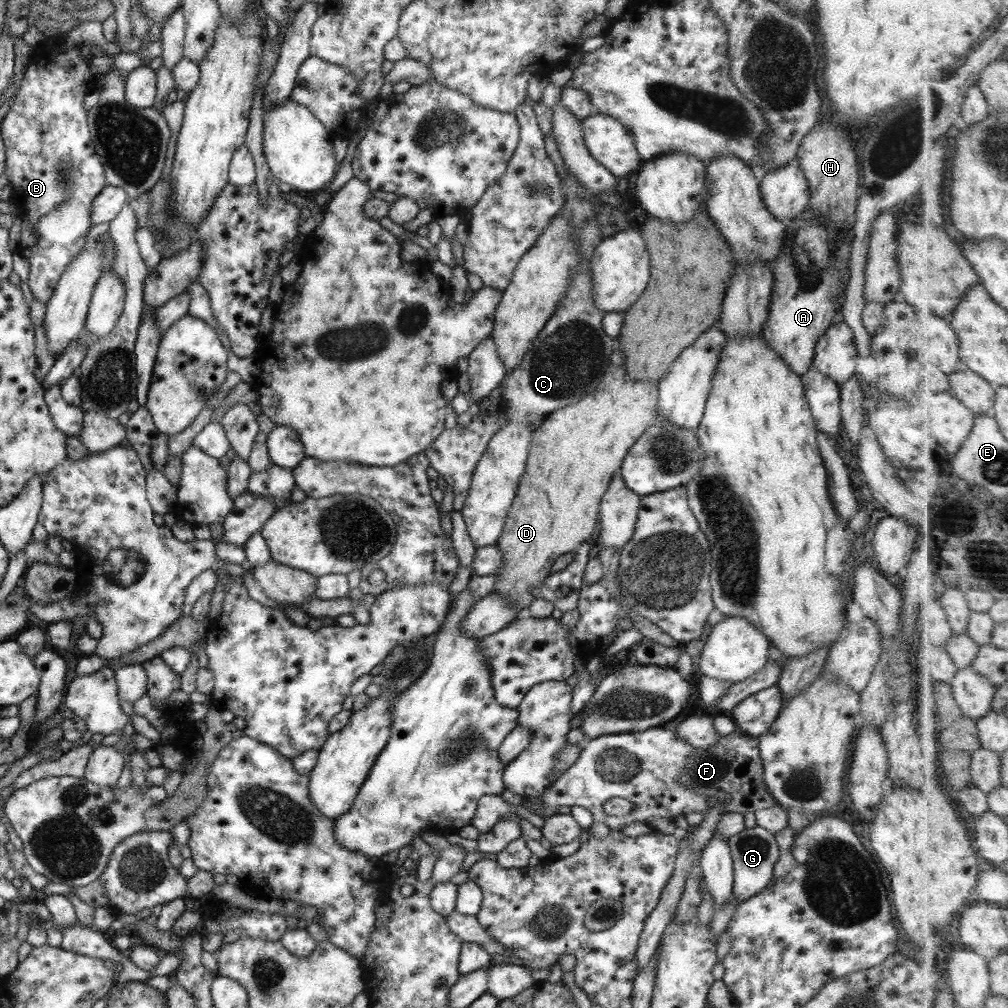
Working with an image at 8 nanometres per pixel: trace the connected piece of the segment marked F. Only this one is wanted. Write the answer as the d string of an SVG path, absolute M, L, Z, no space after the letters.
M736 729L719 737L713 747L695 749L691 755L687 755L679 773L679 786L692 787L697 794L703 794L707 810L722 805L725 807L725 813L745 814L777 804L763 783L758 739Z

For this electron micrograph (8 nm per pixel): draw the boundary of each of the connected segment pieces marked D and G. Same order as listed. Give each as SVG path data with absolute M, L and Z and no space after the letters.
M617 346L611 353L607 372L593 392L576 403L549 413L533 430L524 472L495 544L501 551L501 566L493 574L497 577L497 582L491 588L491 594L512 602L518 608L520 617L527 612L528 605L534 600L530 589L551 574L551 565L555 559L566 552L574 551L577 545L589 542L595 524L598 524L597 513L601 498L607 491L609 481L619 475L622 459L629 446L659 420L657 385L655 381L631 381L625 375L623 353Z
M757 825L753 828L744 828L741 832L727 837L727 846L732 858L732 894L741 902L770 884L773 864L777 862L779 851L773 835Z

